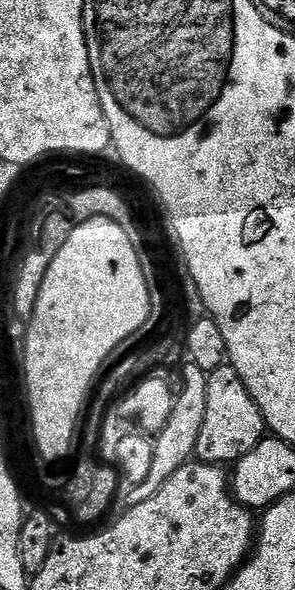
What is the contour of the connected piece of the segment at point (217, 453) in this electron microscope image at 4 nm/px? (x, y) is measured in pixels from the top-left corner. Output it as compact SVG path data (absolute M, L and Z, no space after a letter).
M228 362L208 373L207 414L203 418L203 430L199 430L199 442L195 453L202 464L232 466L242 460L261 440L266 439L265 419L255 406L243 378Z

